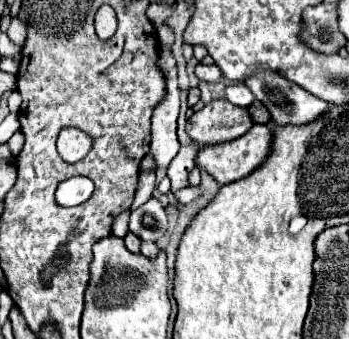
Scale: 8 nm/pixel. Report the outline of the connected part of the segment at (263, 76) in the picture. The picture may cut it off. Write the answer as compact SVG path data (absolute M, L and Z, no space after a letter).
M256 72L252 80L246 80L246 86L268 108L278 126L310 124L330 110L328 102L290 84L290 80L282 80L282 76L274 76L274 72Z

